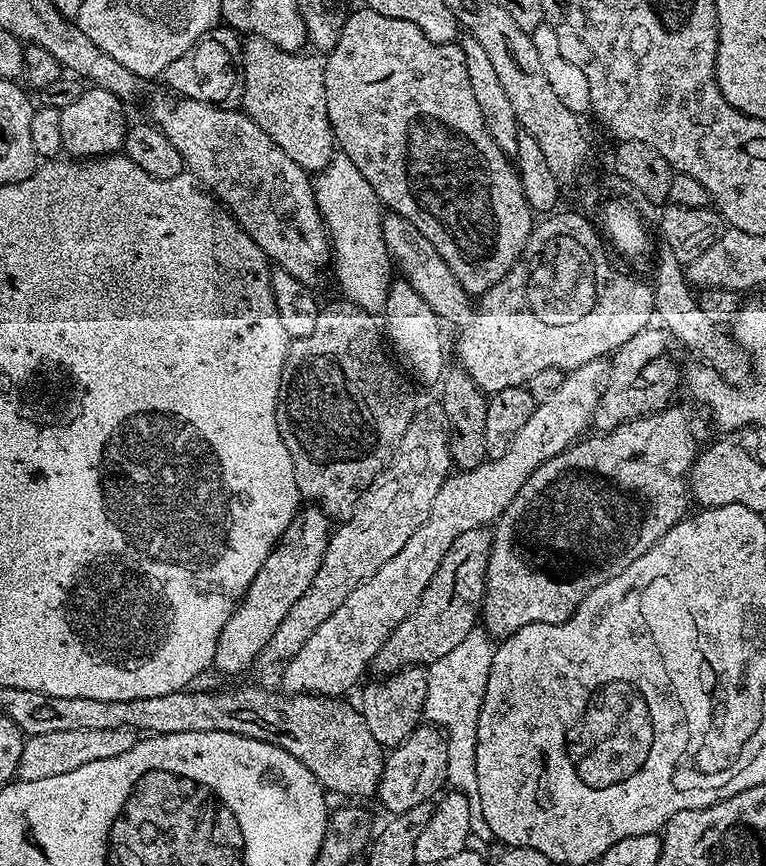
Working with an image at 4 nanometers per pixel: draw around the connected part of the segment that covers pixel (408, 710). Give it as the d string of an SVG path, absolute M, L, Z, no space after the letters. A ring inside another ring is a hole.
M413 666L363 685L364 693L360 696L358 707L362 718L366 718L366 727L370 734L374 734L374 742L378 742L381 748L397 748L411 732L421 727L426 702L427 674L427 667Z

